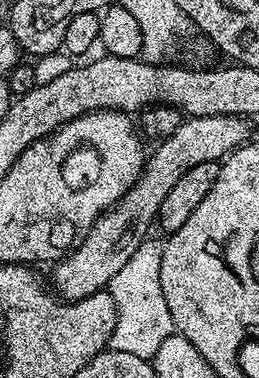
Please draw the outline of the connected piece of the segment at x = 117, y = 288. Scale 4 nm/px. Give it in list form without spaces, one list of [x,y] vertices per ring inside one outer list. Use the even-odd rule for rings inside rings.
[[[146,239],[130,255],[130,260],[122,266],[122,271],[114,275],[107,292],[111,293],[116,308],[116,326],[112,332],[111,348],[138,355],[138,359],[151,359],[162,339],[174,331],[170,307],[166,307],[166,295],[162,295],[162,245],[158,240]]]

